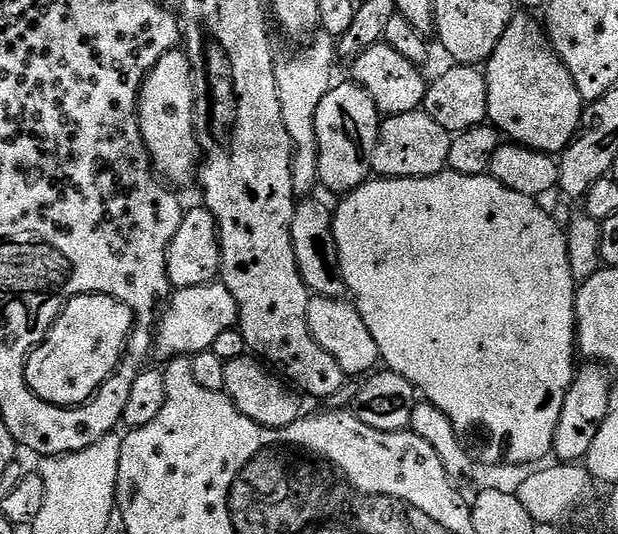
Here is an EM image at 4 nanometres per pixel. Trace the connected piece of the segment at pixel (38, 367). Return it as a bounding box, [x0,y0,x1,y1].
[27,294,133,408]

